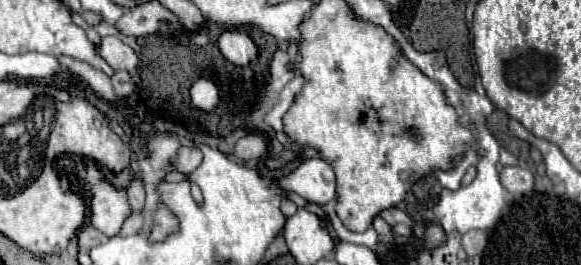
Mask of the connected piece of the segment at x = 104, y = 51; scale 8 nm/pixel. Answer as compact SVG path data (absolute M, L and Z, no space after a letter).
M103 38L98 53L101 58L107 60L107 64L113 70L127 70L127 72L131 72L133 84L137 88L137 84L139 84L137 62L139 62L139 58L137 58L137 54L133 48L124 44L121 40L105 40Z

